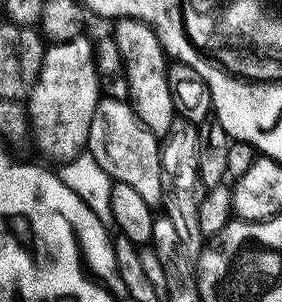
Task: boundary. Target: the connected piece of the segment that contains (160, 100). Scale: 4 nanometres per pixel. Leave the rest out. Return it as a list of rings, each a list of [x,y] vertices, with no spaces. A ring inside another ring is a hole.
[[[119,17],[113,22],[112,36],[116,47],[120,47],[120,59],[124,59],[124,71],[128,75],[129,103],[136,111],[140,123],[152,131],[159,139],[165,138],[166,132],[176,119],[172,90],[168,87],[168,58],[162,49],[160,39],[148,23],[131,17]]]

